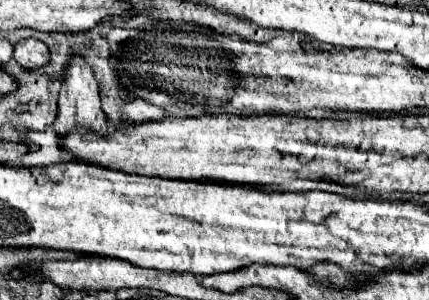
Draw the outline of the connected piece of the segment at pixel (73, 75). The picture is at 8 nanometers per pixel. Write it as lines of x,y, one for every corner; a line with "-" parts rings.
73,53
73,55
69,55
69,63
65,67
65,85
59,91
59,115
53,123
53,129
57,135
65,135
77,127
93,129
101,135
107,133
107,117
101,109
101,95
99,95
99,85
97,85
95,73
81,55

